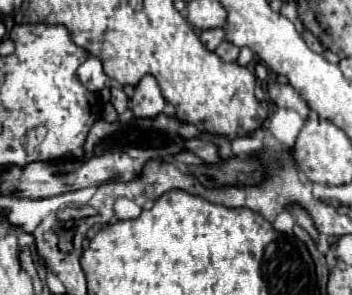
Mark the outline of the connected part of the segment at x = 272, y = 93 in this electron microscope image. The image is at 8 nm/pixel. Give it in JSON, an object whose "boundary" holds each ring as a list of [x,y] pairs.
{"boundary":[[[271,82],[269,88],[269,98],[279,106],[279,108],[291,108],[295,112],[299,112],[303,118],[309,116],[309,106],[305,104],[305,100],[287,84],[279,84],[279,82]]]}

